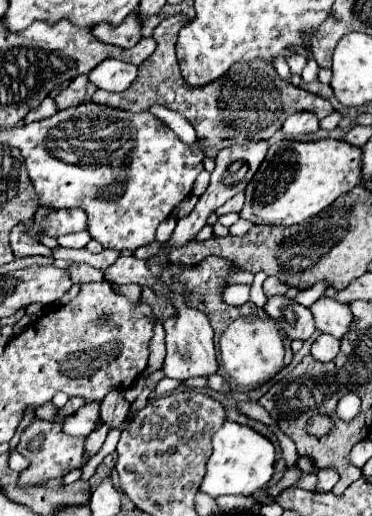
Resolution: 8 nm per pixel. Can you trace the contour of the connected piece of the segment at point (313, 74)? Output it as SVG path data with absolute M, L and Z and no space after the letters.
M309 57L309 61L307 61L307 67L305 67L305 71L303 71L303 81L305 83L311 83L311 81L317 81L317 75L319 75L319 65L315 63L315 59L313 57Z

